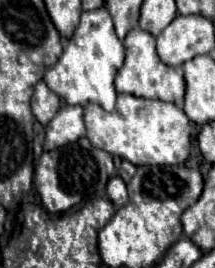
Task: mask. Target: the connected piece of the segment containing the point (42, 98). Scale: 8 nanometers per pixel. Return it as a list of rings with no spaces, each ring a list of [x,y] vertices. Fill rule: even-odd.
[[[38,82],[32,96],[32,112],[36,120],[42,126],[46,126],[48,120],[52,120],[52,116],[56,116],[58,110],[60,110],[60,98],[46,86],[46,82]]]

